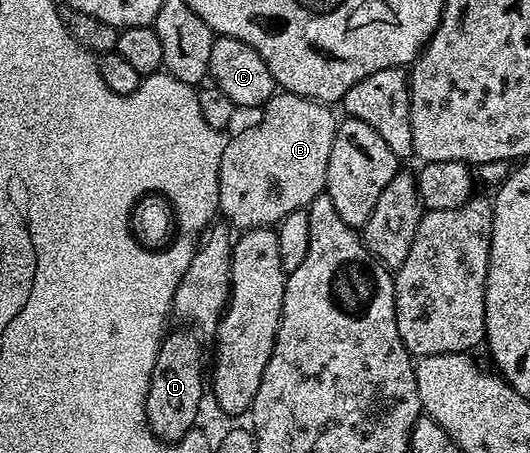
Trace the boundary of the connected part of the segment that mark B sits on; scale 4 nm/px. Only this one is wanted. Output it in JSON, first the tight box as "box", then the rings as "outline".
{"box":[218,92,339,231],"outline":[[[278,92],[266,103],[261,111],[262,119],[255,126],[240,131],[235,138],[227,141],[220,160],[218,208],[221,217],[226,217],[225,221],[231,227],[238,226],[239,231],[273,227],[281,218],[288,216],[288,212],[309,207],[311,200],[325,191],[332,140],[339,123],[330,110],[333,109],[325,102],[315,102],[299,94]]]}

